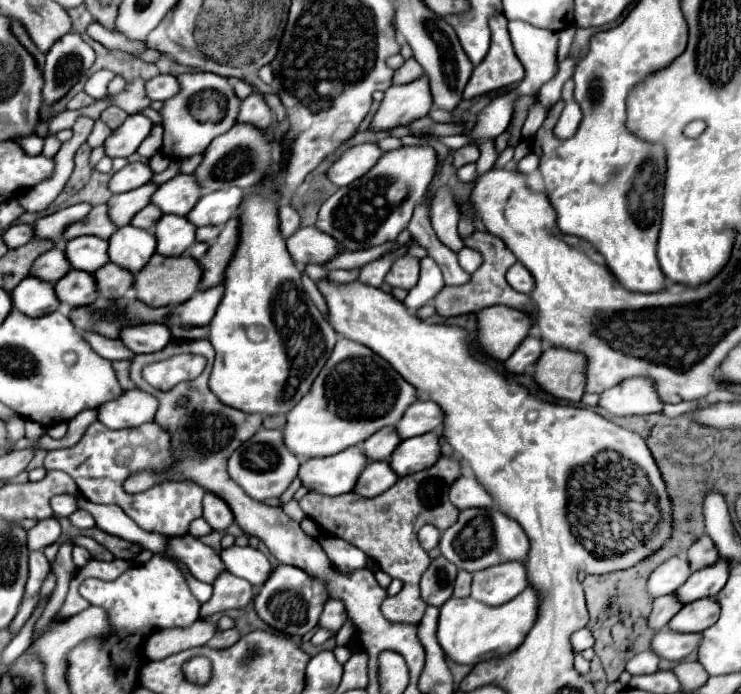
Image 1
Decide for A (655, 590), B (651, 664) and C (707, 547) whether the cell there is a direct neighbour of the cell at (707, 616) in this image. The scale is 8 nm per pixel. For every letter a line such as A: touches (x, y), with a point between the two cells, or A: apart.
A: apart
B: apart
C: apart

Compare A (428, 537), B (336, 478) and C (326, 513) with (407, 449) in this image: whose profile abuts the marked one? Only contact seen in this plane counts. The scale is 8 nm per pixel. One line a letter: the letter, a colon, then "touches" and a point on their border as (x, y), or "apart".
A: apart
B: apart
C: touches (422, 469)

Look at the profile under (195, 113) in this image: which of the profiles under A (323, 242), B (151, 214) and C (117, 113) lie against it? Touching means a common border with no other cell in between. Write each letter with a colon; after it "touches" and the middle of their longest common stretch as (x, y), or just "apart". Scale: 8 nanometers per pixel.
A: apart
B: apart
C: apart

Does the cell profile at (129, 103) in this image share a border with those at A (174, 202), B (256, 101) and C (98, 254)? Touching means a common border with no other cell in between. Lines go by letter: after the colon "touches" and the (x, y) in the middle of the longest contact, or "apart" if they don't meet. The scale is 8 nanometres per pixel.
A: apart
B: apart
C: apart

